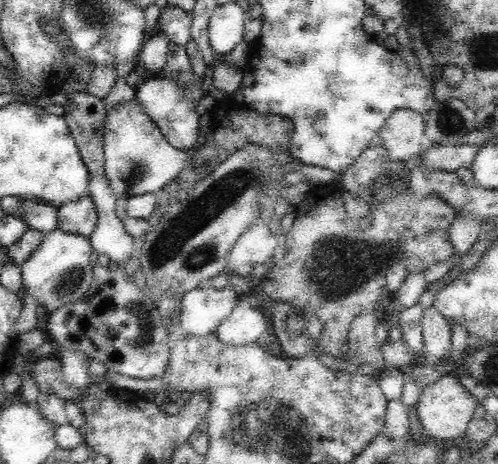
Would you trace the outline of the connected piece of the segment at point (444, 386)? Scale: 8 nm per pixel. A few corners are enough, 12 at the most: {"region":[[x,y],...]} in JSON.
{"region":[[435,375],[416,404],[424,434],[465,438],[479,401],[459,376]]}

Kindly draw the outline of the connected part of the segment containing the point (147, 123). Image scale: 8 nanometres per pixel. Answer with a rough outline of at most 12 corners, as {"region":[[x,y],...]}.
{"region":[[137,98],[104,120],[118,204],[158,195],[191,151],[174,148]]}

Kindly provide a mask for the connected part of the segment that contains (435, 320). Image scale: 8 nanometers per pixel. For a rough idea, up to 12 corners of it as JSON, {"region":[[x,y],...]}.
{"region":[[433,306],[423,311],[423,356],[428,364],[451,351],[451,322]]}

